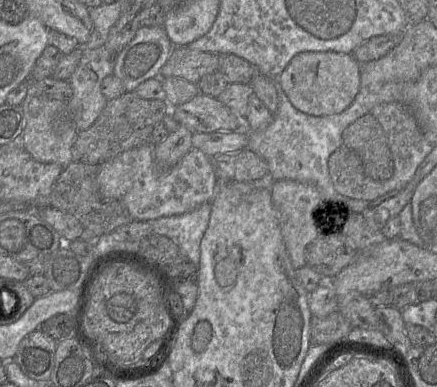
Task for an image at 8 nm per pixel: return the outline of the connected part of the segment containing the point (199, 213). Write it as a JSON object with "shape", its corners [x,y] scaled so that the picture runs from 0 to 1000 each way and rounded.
{"shape":[[[474,519],[444,543],[412,556],[334,571],[343,574],[350,605],[396,620],[410,636],[414,659],[432,667],[453,690],[458,625],[476,587],[481,548],[481,519]]]}

